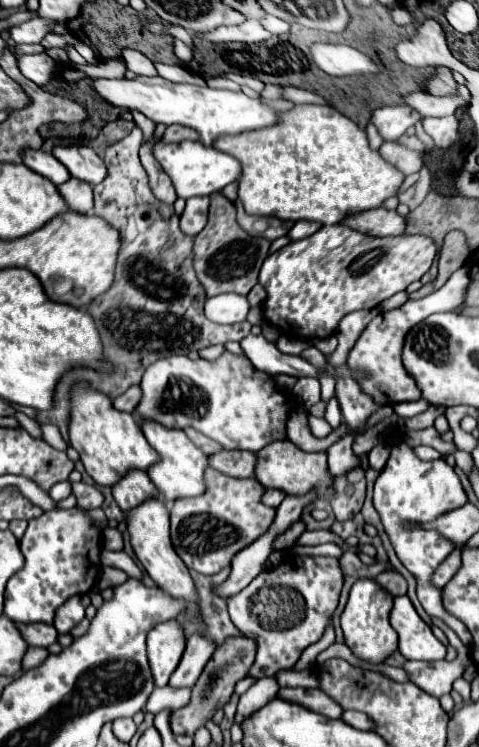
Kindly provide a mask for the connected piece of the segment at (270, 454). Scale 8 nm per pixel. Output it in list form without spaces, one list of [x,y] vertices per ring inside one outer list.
[[[282,439],[282,441],[272,441],[264,449],[258,451],[258,465],[256,465],[256,479],[266,487],[266,489],[282,489],[286,495],[304,495],[314,491],[318,499],[332,501],[336,495],[334,481],[326,469],[326,453],[306,453],[298,449],[292,441]]]

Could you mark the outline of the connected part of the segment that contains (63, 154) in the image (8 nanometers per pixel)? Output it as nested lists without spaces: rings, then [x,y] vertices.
[[[56,147],[52,155],[70,171],[72,177],[98,185],[108,175],[104,159],[90,147]]]

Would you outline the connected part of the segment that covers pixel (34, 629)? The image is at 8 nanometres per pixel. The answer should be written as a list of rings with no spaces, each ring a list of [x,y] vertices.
[[[34,623],[34,625],[18,625],[26,643],[32,647],[48,647],[58,641],[58,633],[52,625]]]

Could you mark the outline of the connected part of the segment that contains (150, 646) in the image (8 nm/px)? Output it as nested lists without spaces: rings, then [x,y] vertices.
[[[176,621],[160,623],[148,633],[146,651],[156,687],[164,687],[168,683],[172,671],[178,667],[184,645],[184,633]]]

